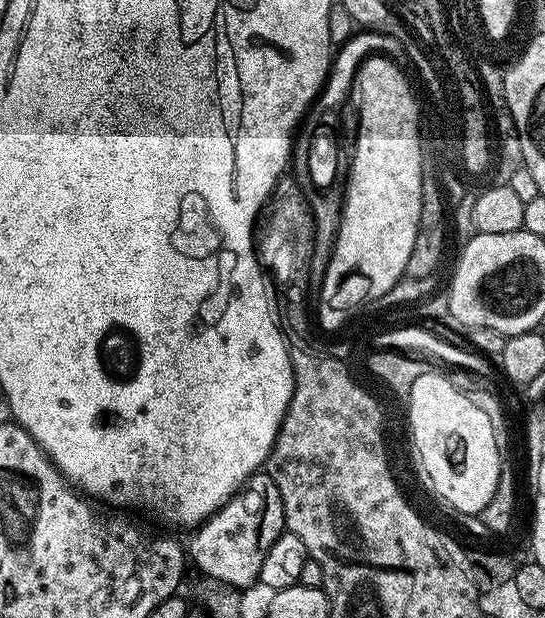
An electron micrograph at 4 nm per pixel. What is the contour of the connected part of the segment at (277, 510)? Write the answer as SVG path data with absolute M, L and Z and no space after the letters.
M258 470L220 510L196 525L197 533L187 544L187 556L192 567L194 564L202 572L202 577L234 590L244 590L260 581L263 558L284 531L285 511L279 486L275 486L268 472Z

